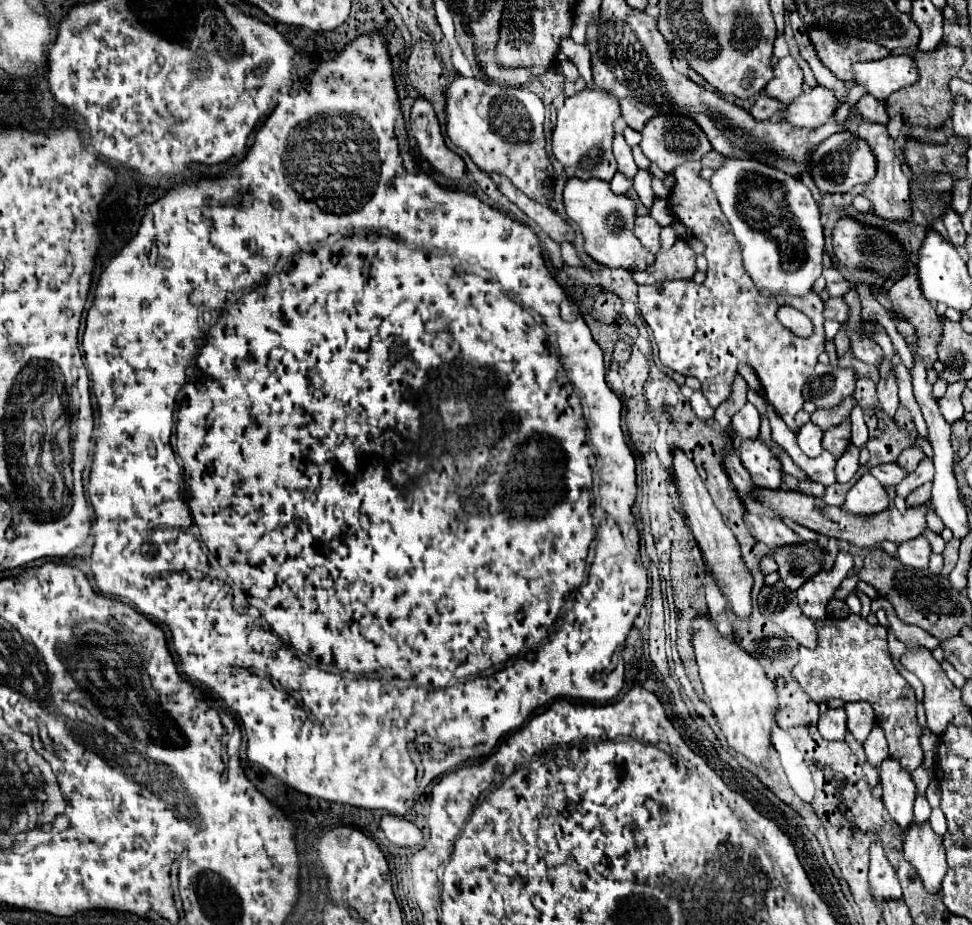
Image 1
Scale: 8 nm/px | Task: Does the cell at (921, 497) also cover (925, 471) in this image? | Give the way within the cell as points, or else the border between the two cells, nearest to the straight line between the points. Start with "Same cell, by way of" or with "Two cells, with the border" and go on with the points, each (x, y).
Two cells, with the border (905, 499), (909, 496), (909, 493), (911, 493), (911, 491), (914, 491), (918, 486), (924, 485), (928, 482), (931, 483)

